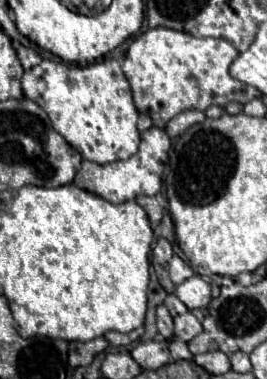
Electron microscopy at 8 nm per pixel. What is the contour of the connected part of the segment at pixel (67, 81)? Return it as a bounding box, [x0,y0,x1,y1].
[22,59,140,163]

